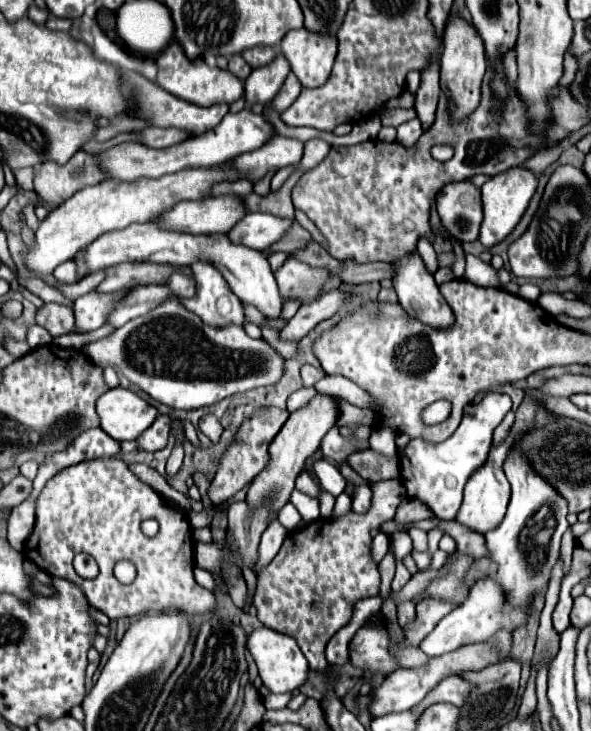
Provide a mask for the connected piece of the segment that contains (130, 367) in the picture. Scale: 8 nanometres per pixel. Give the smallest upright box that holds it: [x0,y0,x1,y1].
[83,301,285,409]

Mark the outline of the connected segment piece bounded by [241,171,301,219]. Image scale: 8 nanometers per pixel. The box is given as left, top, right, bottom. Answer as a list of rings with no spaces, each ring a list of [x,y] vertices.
[[[295,171],[283,183],[283,187],[279,191],[273,191],[273,193],[265,195],[265,197],[255,195],[255,193],[251,193],[247,197],[241,197],[243,203],[245,203],[245,207],[247,207],[247,211],[249,213],[251,211],[265,211],[265,213],[271,213],[271,215],[277,215],[277,217],[289,217],[289,219],[293,219],[293,211],[295,209],[293,209],[293,203],[291,203],[291,187],[297,183],[299,175],[301,173]]]

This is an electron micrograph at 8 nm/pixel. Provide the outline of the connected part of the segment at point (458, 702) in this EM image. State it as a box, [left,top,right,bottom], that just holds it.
[415,677,473,711]

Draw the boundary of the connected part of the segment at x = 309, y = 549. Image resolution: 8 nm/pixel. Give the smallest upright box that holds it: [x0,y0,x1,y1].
[253,479,407,673]

